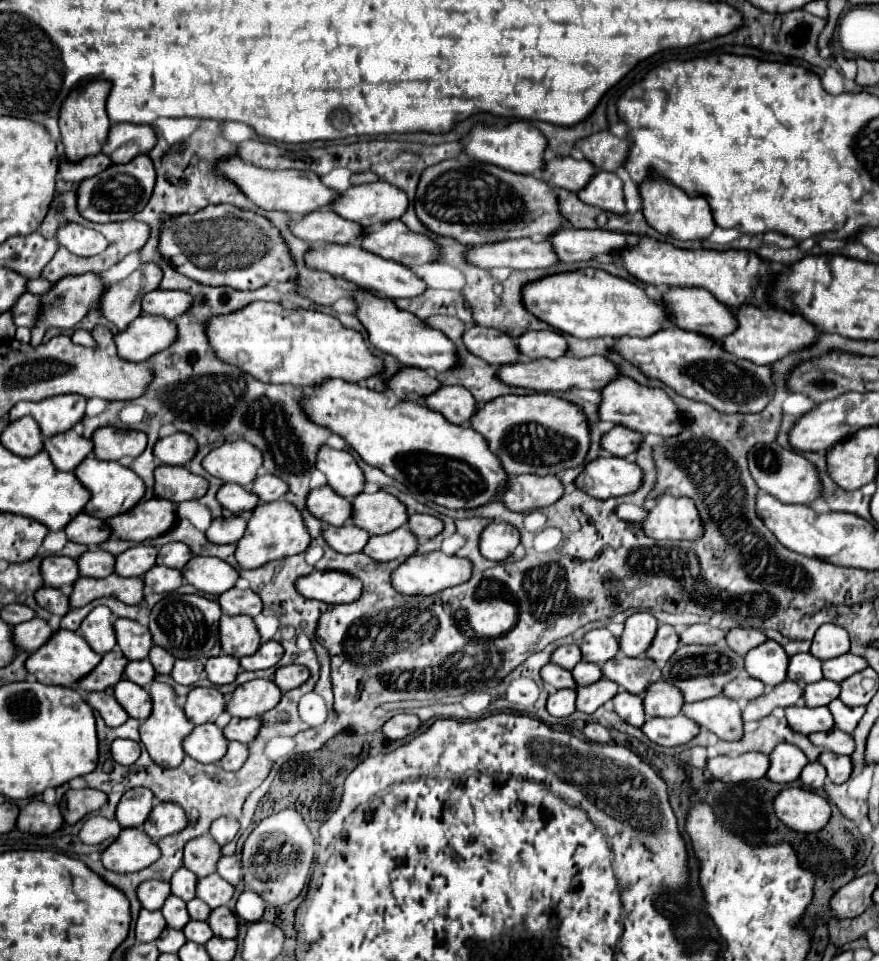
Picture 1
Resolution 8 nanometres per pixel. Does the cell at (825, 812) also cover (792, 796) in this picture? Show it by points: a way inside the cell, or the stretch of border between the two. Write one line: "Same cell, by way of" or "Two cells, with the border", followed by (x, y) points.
Same cell, by way of (807, 806)

